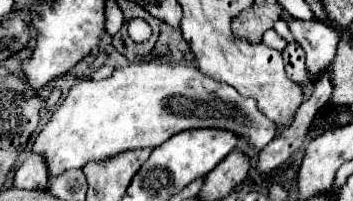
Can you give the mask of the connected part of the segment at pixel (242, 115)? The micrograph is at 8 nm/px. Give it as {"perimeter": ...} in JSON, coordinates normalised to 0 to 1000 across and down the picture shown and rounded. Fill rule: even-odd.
{"perimeter":[[[371,313],[326,343],[309,393],[229,393],[207,423],[178,522],[105,672],[88,761],[127,791],[139,881],[161,881],[190,841],[292,811],[354,751],[439,741],[484,672],[558,632],[660,652],[728,741],[745,741],[785,652],[779,612],[728,552],[717,493],[683,483],[637,413],[586,393],[558,333]]]}

